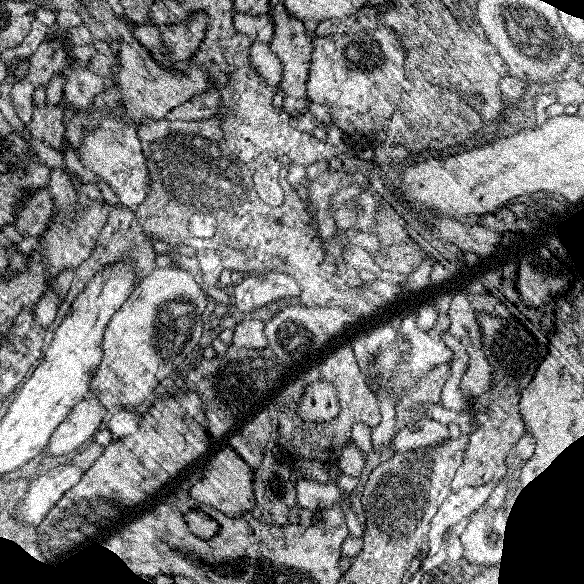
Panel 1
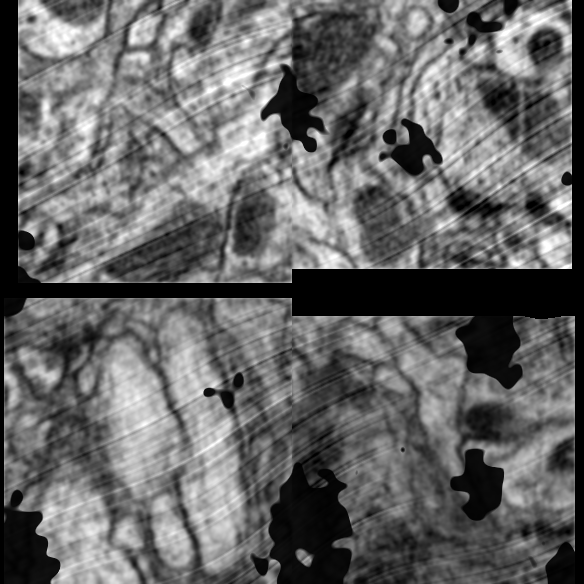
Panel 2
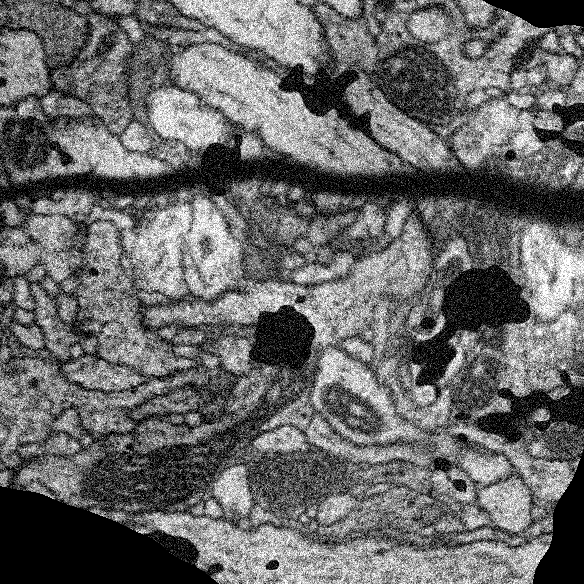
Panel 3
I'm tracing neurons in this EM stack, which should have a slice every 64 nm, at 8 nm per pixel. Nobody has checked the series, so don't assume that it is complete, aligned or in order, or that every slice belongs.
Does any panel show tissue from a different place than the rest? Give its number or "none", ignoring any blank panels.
none

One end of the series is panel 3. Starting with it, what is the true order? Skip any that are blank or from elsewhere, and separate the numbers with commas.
3, 2, 1

